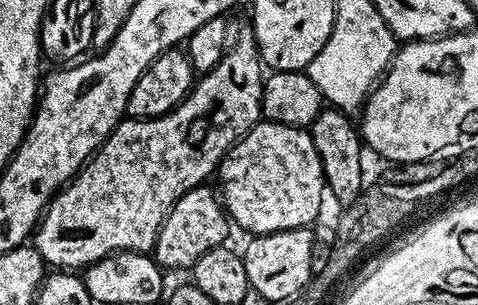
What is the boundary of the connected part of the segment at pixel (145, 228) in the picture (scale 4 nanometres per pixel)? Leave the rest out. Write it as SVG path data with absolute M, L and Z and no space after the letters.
M244 21L244 23L238 24L237 27L235 24L234 30L230 35L230 42L224 49L224 56L214 65L214 69L203 72L193 82L188 96L173 111L168 111L164 115L158 115L154 119L138 119L135 117L121 119L119 125L108 134L107 141L84 164L82 170L74 176L71 183L61 189L52 199L51 203L48 204L47 209L44 210L44 218L40 220L40 225L34 232L34 246L37 253L44 258L45 264L52 269L85 269L91 266L92 263L113 255L117 251L151 252L155 248L156 238L160 232L162 221L166 221L166 217L170 213L172 206L190 189L201 186L207 180L204 178L211 171L213 174L219 168L220 163L224 160L224 156L228 154L228 150L236 144L236 140L242 138L254 124L261 122L262 112L260 110L260 102L262 101L262 89L264 88L265 78L266 75L262 70L260 52L256 50L256 35L252 31L251 22Z

